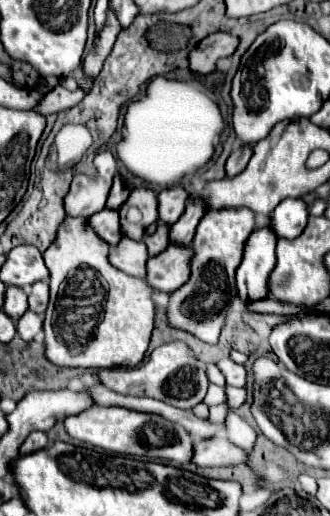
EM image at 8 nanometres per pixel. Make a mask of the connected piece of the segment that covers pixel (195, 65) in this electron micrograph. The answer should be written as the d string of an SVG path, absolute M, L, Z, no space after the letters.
M217 32L203 38L203 42L199 42L197 48L189 54L189 70L201 76L211 74L219 58L227 58L235 52L237 42L239 40L229 36L227 32Z

